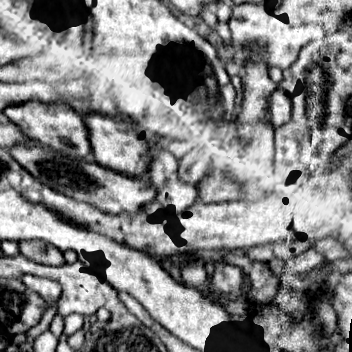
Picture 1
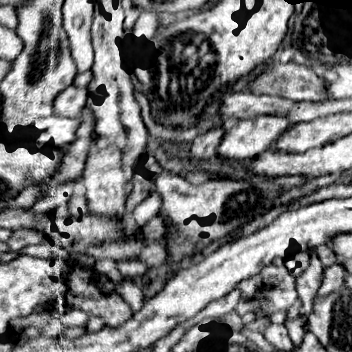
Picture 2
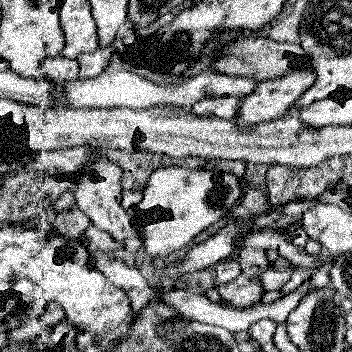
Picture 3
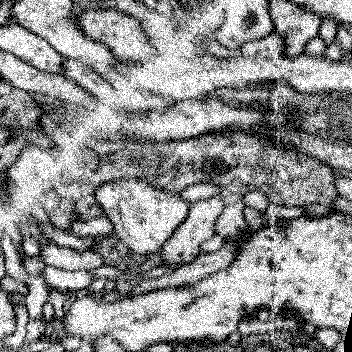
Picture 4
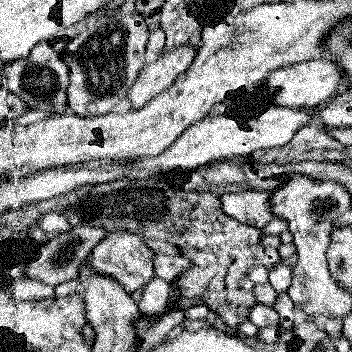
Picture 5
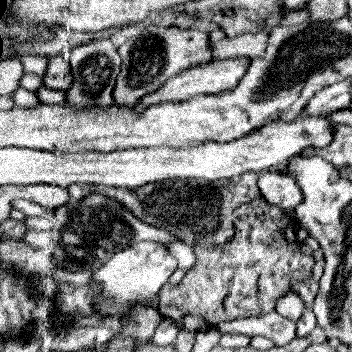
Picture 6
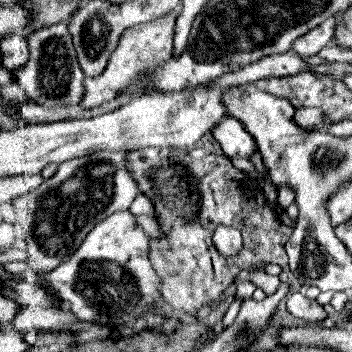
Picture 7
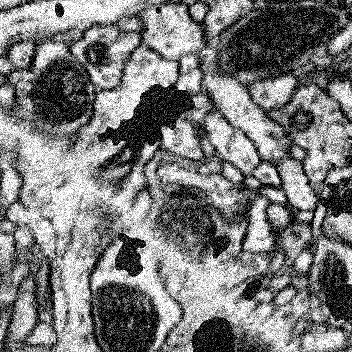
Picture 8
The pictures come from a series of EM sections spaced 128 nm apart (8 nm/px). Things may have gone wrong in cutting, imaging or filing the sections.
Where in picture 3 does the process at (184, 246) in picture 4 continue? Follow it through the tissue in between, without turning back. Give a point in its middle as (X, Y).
(98, 196)

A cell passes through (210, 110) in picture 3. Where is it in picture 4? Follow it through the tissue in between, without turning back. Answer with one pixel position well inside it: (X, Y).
(75, 71)

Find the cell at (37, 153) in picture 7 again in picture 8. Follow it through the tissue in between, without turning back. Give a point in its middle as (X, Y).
(181, 137)

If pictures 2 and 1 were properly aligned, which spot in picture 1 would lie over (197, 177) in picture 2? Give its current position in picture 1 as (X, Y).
(148, 171)

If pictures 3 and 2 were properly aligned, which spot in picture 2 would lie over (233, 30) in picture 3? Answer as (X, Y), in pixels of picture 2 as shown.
(245, 46)

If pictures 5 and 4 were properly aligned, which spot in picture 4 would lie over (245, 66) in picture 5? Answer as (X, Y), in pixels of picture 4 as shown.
(48, 26)

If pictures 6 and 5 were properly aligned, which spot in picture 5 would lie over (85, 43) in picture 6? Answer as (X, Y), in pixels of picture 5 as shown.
(22, 65)

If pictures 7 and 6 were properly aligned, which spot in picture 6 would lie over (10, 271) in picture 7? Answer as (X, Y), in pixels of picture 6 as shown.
(27, 284)

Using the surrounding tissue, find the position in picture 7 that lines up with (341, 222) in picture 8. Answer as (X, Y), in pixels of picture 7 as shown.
(322, 225)

